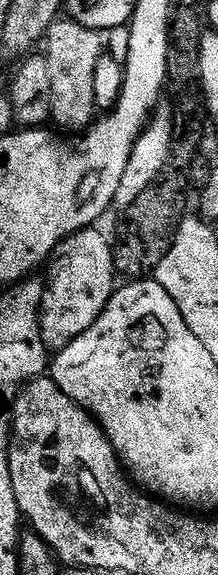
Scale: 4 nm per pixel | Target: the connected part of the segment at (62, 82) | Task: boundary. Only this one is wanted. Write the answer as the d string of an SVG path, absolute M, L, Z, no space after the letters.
M68 16L51 24L43 49L51 68L51 122L58 131L84 132L95 121L98 113L95 104L95 64L106 49L101 38L104 38L102 31L87 28Z

